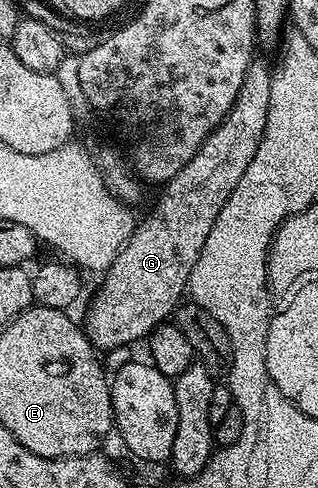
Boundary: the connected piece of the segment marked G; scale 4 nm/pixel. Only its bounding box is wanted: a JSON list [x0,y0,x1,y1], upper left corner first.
[83,59,273,350]

